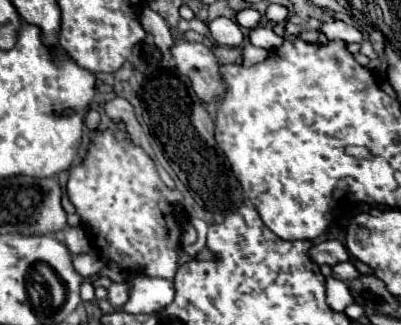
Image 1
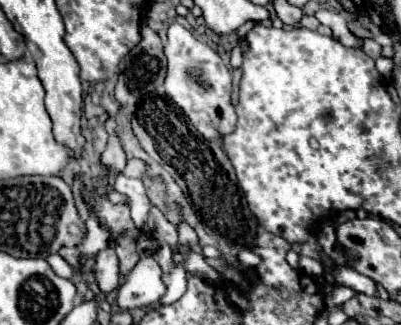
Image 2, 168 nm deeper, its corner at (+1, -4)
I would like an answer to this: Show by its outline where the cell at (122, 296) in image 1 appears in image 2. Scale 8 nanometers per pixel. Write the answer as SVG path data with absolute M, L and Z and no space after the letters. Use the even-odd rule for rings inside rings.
M142 257L118 287L116 303L120 309L136 309L158 303L166 287L160 279L160 265L152 257Z

